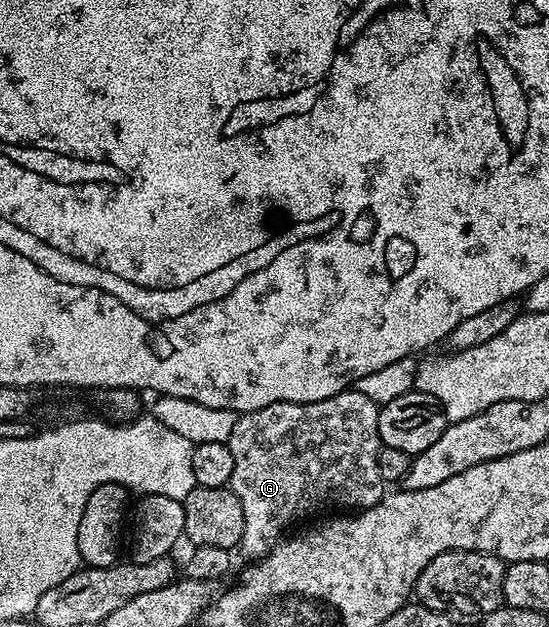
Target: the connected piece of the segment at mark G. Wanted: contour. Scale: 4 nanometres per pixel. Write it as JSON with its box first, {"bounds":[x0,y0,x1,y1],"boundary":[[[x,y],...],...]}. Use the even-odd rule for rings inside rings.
{"bounds":[227,387,386,559],"boundary":[[[355,387],[330,399],[310,403],[279,401],[258,411],[239,414],[227,445],[230,455],[234,455],[230,488],[234,495],[238,495],[238,503],[242,503],[242,515],[246,515],[239,548],[244,549],[246,556],[252,557],[248,559],[263,557],[289,532],[287,529],[295,521],[310,516],[320,501],[324,505],[341,505],[344,511],[369,509],[380,502],[386,492],[386,483],[378,471],[378,455],[382,448],[378,435],[379,414],[380,405]]]}

